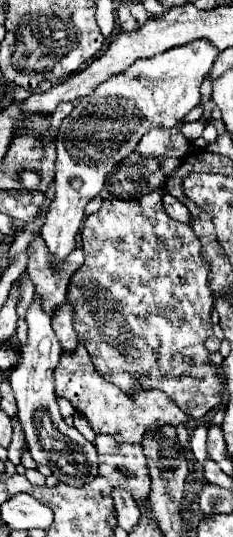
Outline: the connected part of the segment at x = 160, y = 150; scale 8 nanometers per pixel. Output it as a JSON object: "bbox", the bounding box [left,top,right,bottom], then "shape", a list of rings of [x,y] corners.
{"bbox":[137,127,191,159],"shape":[[[173,127],[171,129],[152,128],[137,145],[137,153],[145,157],[163,155],[163,157],[177,157],[183,159],[191,151],[191,143],[183,137],[183,133]]]}

